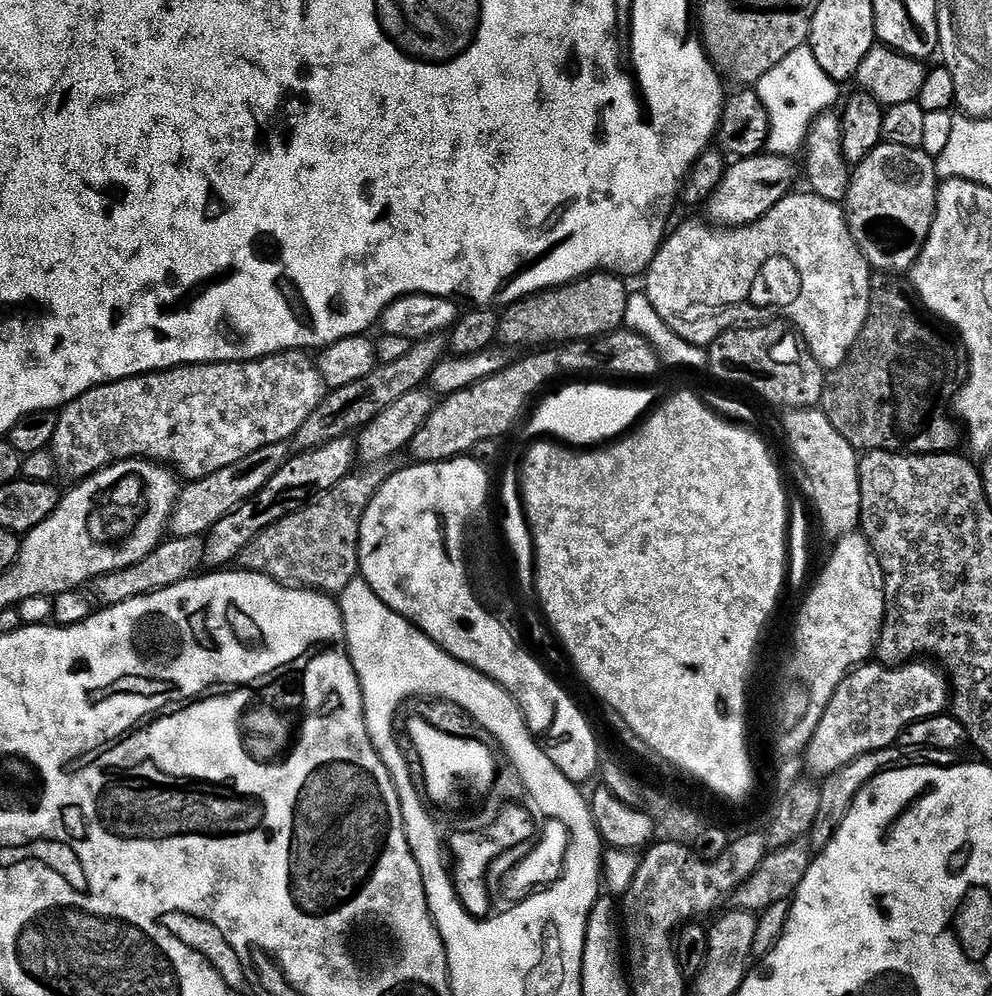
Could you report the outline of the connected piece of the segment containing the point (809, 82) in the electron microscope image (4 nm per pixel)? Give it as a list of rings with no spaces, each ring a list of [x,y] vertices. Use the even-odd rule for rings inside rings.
[[[805,46],[794,50],[794,54],[786,54],[786,58],[782,58],[782,62],[778,62],[778,66],[763,76],[754,88],[766,106],[772,126],[768,132],[767,151],[773,156],[795,157],[795,152],[807,145],[808,133],[823,117],[820,115],[827,108],[841,103],[840,88],[837,80],[826,74],[811,47]]]

